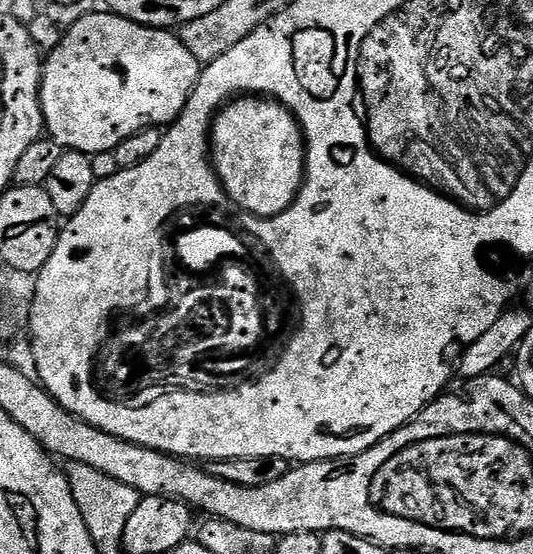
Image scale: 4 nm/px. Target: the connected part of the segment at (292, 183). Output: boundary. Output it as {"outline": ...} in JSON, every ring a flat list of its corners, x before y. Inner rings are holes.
{"outline":[[256,94,229,101,213,117,211,129,213,169,235,203,253,215,268,218,290,208,305,179,305,135,297,117,272,98]]}

